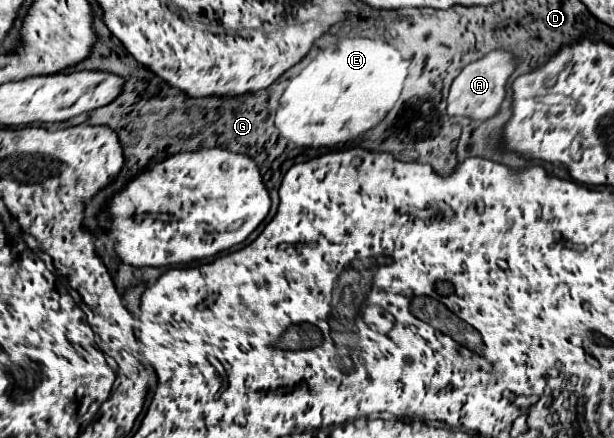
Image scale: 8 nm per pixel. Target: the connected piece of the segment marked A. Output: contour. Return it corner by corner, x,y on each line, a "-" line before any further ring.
491,51
483,59
469,63
451,83
449,97
447,97
447,113
451,117
469,117
469,119
489,119
499,111
499,105
505,97
505,83
507,77
513,73
513,67
517,65
517,59
513,53
503,51

